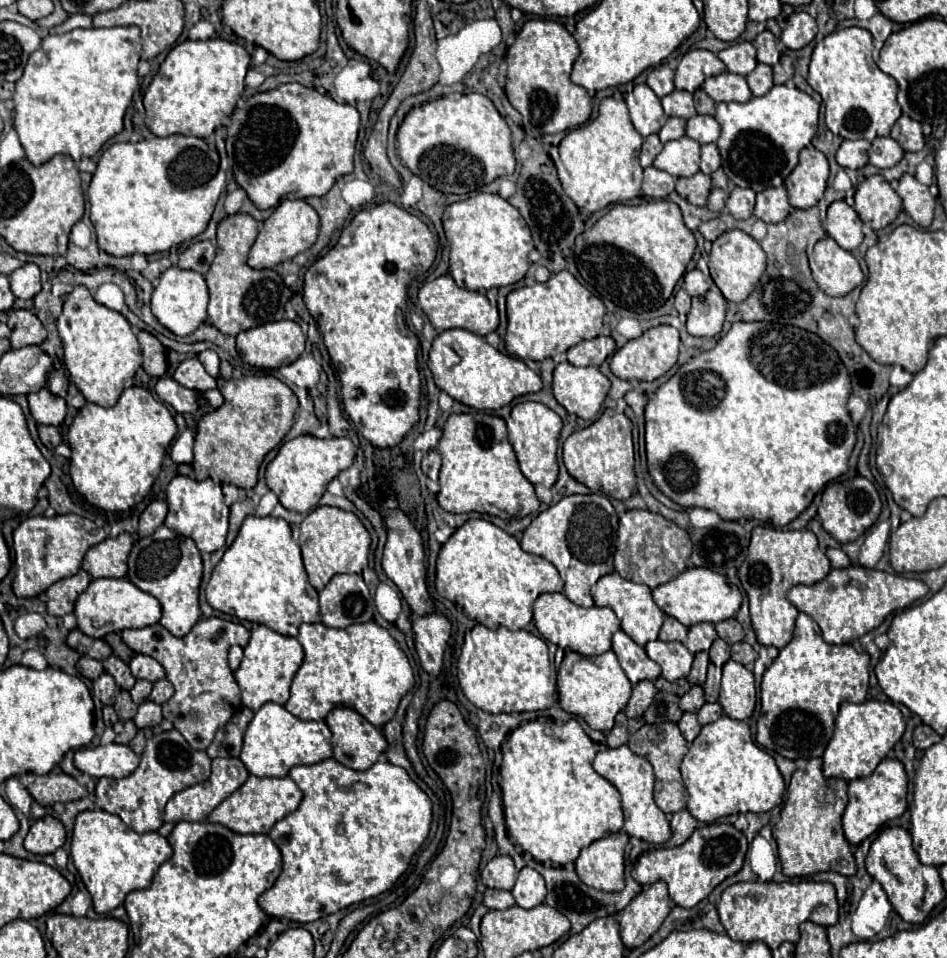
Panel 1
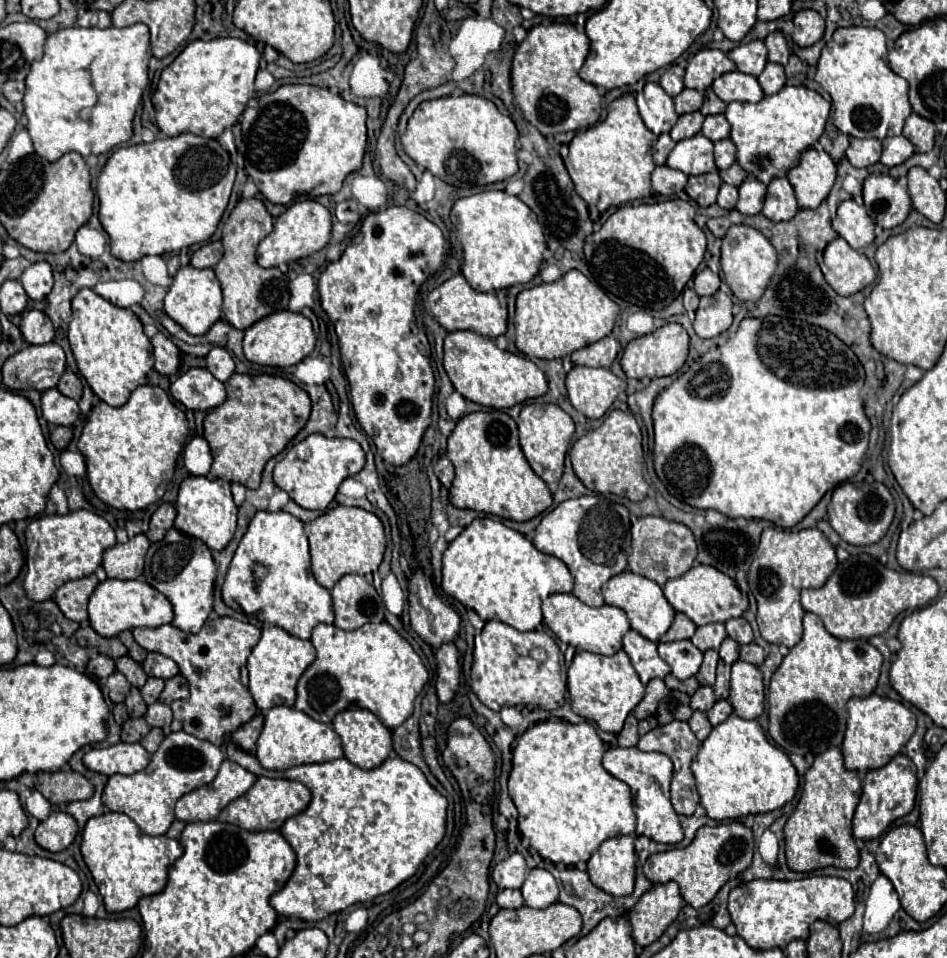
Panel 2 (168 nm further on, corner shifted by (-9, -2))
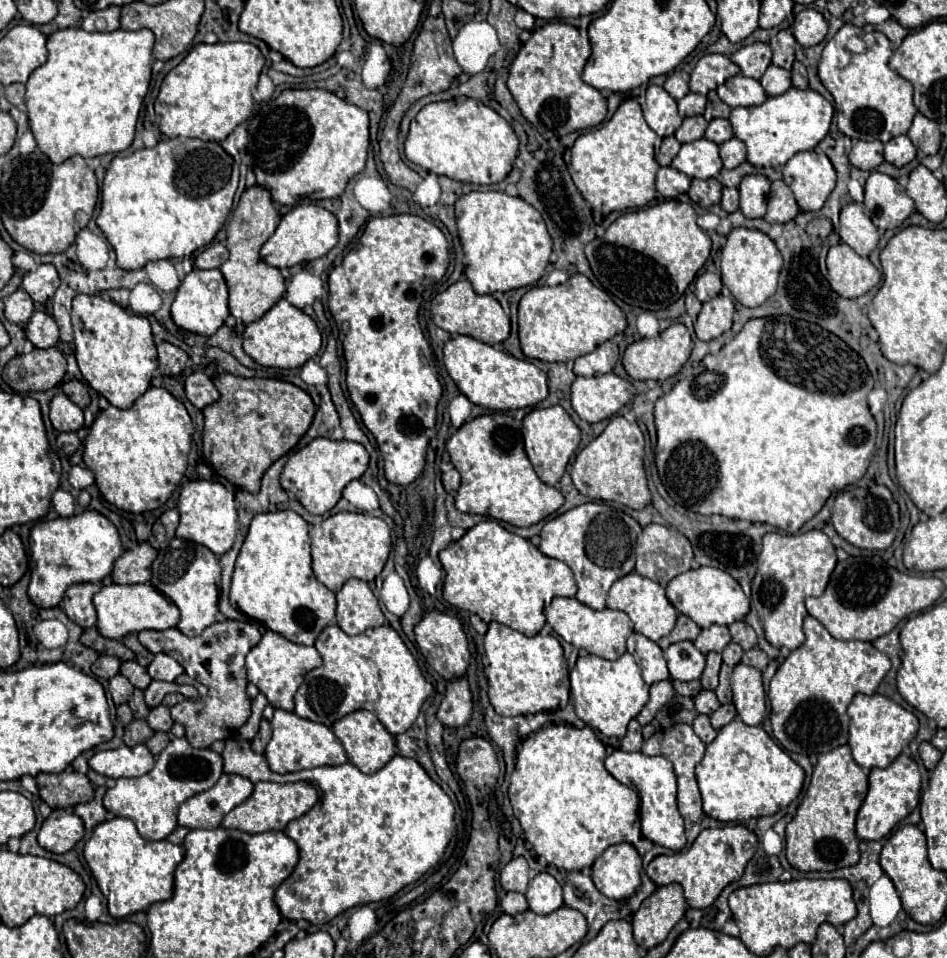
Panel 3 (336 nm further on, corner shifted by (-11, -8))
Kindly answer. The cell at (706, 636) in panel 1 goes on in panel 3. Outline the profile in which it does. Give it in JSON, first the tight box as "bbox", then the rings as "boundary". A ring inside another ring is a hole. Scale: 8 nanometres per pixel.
{"bbox":[694,624,732,654],"boundary":[[[714,624],[714,626],[704,628],[704,630],[700,632],[700,636],[696,638],[694,646],[696,646],[702,654],[708,654],[708,652],[712,652],[712,650],[714,650],[714,652],[722,652],[724,646],[726,646],[730,640],[732,640],[732,638],[730,638],[728,628]]]}

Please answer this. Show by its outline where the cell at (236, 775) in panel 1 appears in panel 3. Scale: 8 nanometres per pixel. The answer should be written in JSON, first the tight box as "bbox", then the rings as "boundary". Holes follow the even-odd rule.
{"bbox":[178,774,254,828],"boundary":[[[222,774],[222,778],[206,792],[200,792],[192,798],[188,798],[178,812],[178,824],[186,828],[218,828],[222,824],[222,818],[238,804],[242,804],[254,790],[254,784],[248,778],[242,778],[238,774]]]}

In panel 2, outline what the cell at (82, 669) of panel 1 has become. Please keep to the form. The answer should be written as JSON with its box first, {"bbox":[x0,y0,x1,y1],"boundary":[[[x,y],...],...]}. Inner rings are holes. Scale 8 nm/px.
{"bbox":[88,654,116,678],"boundary":[[[102,654],[92,656],[90,662],[88,662],[88,672],[92,676],[96,676],[96,678],[108,678],[114,670],[116,670],[114,660],[108,658],[108,656],[102,656]]]}

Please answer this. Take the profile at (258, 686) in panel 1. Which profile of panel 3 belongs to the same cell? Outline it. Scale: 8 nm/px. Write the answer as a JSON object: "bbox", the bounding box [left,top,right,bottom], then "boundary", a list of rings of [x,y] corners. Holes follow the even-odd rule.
{"bbox":[246,630,322,710],"boundary":[[[266,630],[262,640],[248,652],[246,656],[246,670],[248,670],[248,680],[258,686],[262,694],[266,694],[268,702],[274,708],[282,710],[292,710],[294,708],[294,694],[304,682],[304,676],[318,668],[322,664],[322,658],[314,646],[302,646],[286,640],[284,636]]]}

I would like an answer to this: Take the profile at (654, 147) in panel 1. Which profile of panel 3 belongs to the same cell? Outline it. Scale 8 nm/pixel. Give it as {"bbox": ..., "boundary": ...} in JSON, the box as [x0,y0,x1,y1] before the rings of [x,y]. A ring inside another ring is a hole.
{"bbox":[656,136,680,166],"boundary":[[[666,136],[664,140],[662,140],[662,146],[660,146],[660,150],[658,150],[658,154],[656,154],[656,162],[660,164],[660,166],[668,166],[670,162],[672,162],[672,158],[678,154],[678,150],[680,150],[680,142],[674,138],[674,136]]]}

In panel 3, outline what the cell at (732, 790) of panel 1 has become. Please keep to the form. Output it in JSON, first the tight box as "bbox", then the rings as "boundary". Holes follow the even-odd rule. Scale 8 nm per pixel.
{"bbox":[696,718,804,822],"boundary":[[[736,718],[706,746],[704,760],[696,766],[696,780],[708,816],[720,822],[744,822],[776,814],[796,800],[804,784],[804,770],[762,726],[748,726]]]}

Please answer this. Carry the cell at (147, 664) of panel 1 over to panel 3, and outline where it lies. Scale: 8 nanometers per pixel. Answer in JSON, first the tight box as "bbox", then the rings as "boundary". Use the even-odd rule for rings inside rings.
{"bbox":[148,654,184,682],"boundary":[[[156,654],[152,664],[148,666],[148,674],[154,680],[166,680],[166,682],[174,682],[180,674],[184,674],[184,668],[168,654]]]}

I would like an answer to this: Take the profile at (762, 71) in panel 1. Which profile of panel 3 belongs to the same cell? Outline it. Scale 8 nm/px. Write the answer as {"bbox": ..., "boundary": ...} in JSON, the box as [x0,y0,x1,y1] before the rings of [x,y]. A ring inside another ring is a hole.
{"bbox":[760,66,792,96],"boundary":[[[770,66],[764,76],[760,78],[760,84],[764,86],[768,96],[780,96],[784,94],[792,84],[790,84],[790,72],[778,66]]]}

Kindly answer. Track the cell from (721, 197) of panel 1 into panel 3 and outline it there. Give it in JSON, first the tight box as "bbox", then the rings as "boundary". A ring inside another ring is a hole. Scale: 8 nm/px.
{"bbox":[720,188,738,212],"boundary":[[[724,188],[722,190],[722,202],[720,206],[726,212],[736,212],[738,210],[738,190],[736,188]]]}

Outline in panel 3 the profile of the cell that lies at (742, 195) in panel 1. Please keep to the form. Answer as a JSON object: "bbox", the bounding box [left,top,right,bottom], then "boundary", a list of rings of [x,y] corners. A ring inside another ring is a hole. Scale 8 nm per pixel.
{"bbox":[740,174,770,218],"boundary":[[[748,174],[740,186],[740,210],[746,218],[762,218],[766,214],[766,196],[770,192],[770,180],[762,174]]]}

